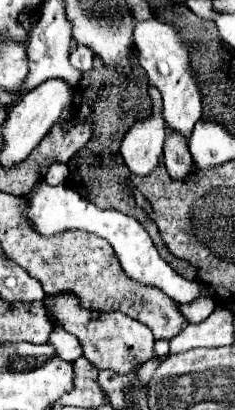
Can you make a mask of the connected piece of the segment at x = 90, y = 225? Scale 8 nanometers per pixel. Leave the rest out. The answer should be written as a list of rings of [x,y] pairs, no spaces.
[[[39,182],[39,186],[35,186],[35,190],[31,190],[27,200],[29,200],[31,224],[39,234],[53,236],[63,230],[83,230],[83,232],[97,234],[113,246],[123,270],[133,280],[155,282],[161,290],[165,290],[165,294],[169,294],[173,300],[177,300],[181,304],[191,304],[191,302],[195,302],[195,298],[199,298],[199,284],[181,278],[165,260],[161,260],[149,234],[135,218],[125,216],[115,210],[101,210],[95,204],[91,204],[89,200],[85,200],[81,194],[71,190],[69,186],[49,186],[47,182]]]

